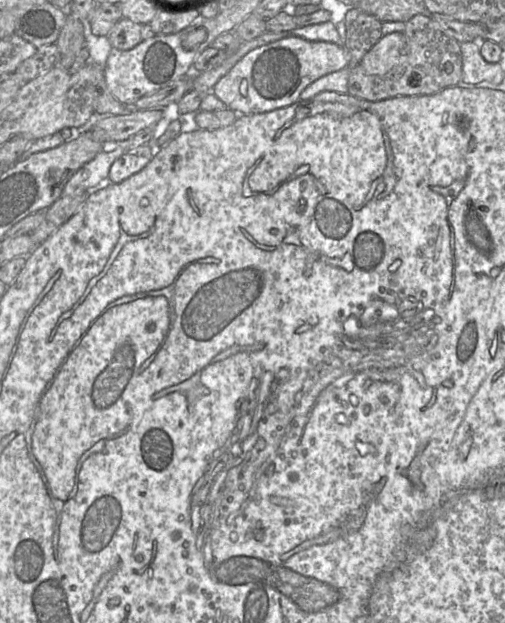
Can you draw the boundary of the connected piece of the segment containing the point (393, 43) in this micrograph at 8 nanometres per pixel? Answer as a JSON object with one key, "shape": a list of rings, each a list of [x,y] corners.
{"shape":[[[402,32],[384,35],[364,55],[360,65],[367,74],[384,75],[400,62],[405,44],[406,38]]]}

